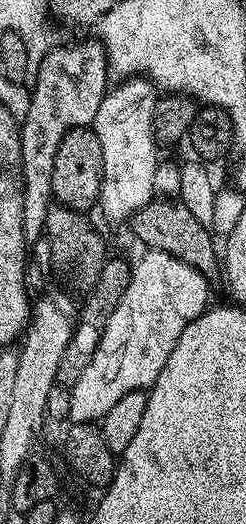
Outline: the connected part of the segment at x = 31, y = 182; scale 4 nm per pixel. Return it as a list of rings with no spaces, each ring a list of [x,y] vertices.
[[[90,37],[83,43],[70,43],[67,47],[54,47],[42,59],[42,64],[37,64],[32,75],[34,87],[29,88],[30,104],[28,113],[20,121],[18,140],[22,154],[22,196],[24,197],[24,237],[27,244],[43,238],[46,225],[46,214],[52,205],[52,169],[56,162],[56,149],[73,127],[84,127],[93,124],[96,109],[100,109],[100,101],[104,101],[108,90],[108,68],[106,65],[106,50],[97,38]]]

